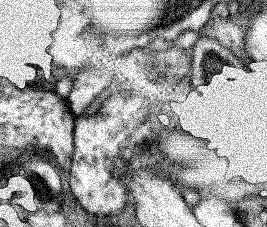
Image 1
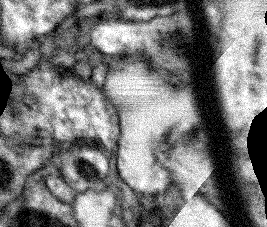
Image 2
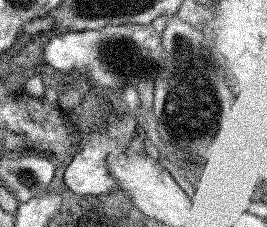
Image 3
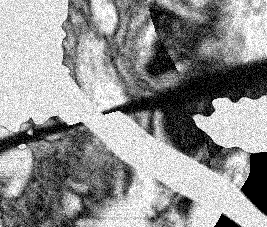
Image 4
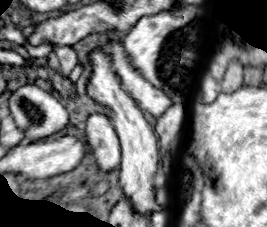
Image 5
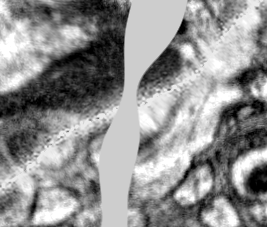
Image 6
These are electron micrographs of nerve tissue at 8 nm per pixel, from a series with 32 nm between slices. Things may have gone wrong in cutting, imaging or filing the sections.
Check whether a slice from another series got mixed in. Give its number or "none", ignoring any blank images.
none

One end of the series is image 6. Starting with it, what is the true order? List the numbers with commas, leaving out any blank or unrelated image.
6, 5, 4, 3, 2, 1

